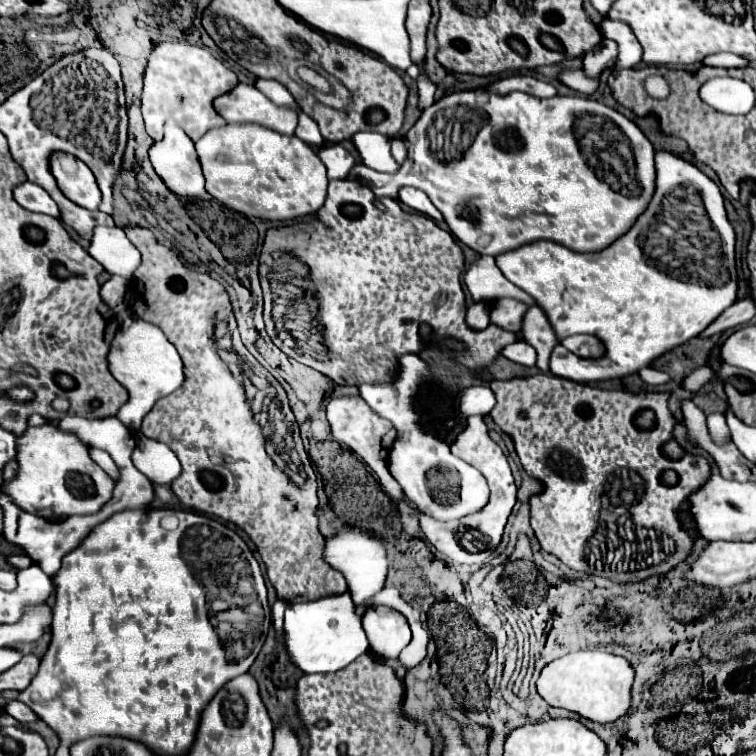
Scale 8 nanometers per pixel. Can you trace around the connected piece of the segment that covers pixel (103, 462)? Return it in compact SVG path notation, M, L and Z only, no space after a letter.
M90 448L90 456L115 482L119 480L119 468L117 468L117 464L111 460L111 456L107 452L97 448Z

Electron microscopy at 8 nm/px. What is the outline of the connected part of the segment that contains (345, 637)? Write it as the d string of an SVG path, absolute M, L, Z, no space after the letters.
M349 592L329 594L315 602L289 604L285 610L285 650L303 674L329 674L349 666L369 650L361 618L355 612Z

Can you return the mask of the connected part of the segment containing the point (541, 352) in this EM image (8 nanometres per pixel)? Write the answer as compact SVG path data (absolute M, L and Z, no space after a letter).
M541 308L527 310L525 320L523 320L521 338L537 350L536 366L539 366L543 372L549 372L549 356L553 348L559 344L559 340Z

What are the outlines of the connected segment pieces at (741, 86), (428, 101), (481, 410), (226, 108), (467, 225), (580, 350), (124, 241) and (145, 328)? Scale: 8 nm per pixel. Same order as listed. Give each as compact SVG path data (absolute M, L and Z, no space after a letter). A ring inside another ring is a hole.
M713 78L699 90L701 99L714 109L731 115L745 115L755 106L753 88L737 78Z
M421 70L421 76L417 80L417 86L419 86L419 112L423 112L427 106L431 106L435 102L437 86L431 80L427 80L423 70Z
M471 386L459 392L457 410L461 416L487 416L495 408L495 394L489 386Z
M237 84L231 92L215 98L213 108L227 122L255 122L287 136L295 132L299 122L295 108L277 106L255 86L247 84Z
M455 92L455 94L449 94L449 96L445 96L445 98L441 98L441 100L437 100L431 108L427 108L423 114L421 114L421 118L415 122L415 126L405 134L405 138L403 138L403 142L405 142L405 146L407 146L407 150L409 150L409 154L407 154L407 160L403 162L403 166L395 172L395 174L383 174L383 172L375 172L375 170L371 170L371 168L367 168L367 166L363 166L363 164L357 164L351 172L349 172L349 178L351 180L359 180L359 182L363 182L365 186L369 186L377 196L387 196L387 198L391 198L391 200L399 200L397 198L397 192L399 192L399 188L403 188L403 186L413 186L413 188L419 188L419 190L423 190L429 198L431 198L431 202L439 208L439 212L445 216L445 222L449 224L449 228L451 228L451 232L453 232L453 236L459 240L459 242L463 242L465 246L469 246L471 250L475 250L475 252L479 252L481 256L499 256L499 254L503 254L503 252L507 252L507 250L515 250L515 248L519 248L519 246L523 246L523 244L527 244L527 242L535 242L535 240L553 240L553 242L559 242L559 244L563 244L563 246L567 246L569 250L575 250L575 252L595 252L595 250L601 250L603 246L609 246L613 240L617 240L619 236L623 236L631 226L633 226L633 220L647 208L647 204L649 204L649 200L651 200L651 196L653 196L653 192L655 192L655 166L653 166L653 146L651 146L651 142L645 138L645 134L629 120L629 118L625 118L623 114L619 114L619 112L615 112L613 108L609 108L609 106L605 106L605 104L601 104L601 102L595 102L595 100L587 100L587 98L579 98L579 96L553 96L553 98L535 98L535 96L529 96L529 94L523 94L523 92L511 92L511 94L507 94L507 96L497 96L497 94L491 94L491 92ZM463 112L465 112L465 116L477 116L479 120L479 126L475 126L475 122L471 122L471 118L463 118ZM585 116L599 116L599 118L607 118L607 120L611 120L613 124L617 124L617 128L623 132L623 136L629 140L629 148L625 148L625 150L619 150L621 152L621 158L619 158L619 152L617 150L613 150L609 156L611 156L611 160L603 160L605 164L603 164L603 168L597 164L597 168L593 166L593 164L589 164L589 160L587 160L587 156L585 156L585 152L581 150L581 146L579 146L579 142L577 142L577 138L575 138L575 120L577 118L585 118Z
M567 336L561 340L561 346L565 346L569 352L581 356L581 358L601 358L605 356L605 346L597 336Z
M95 226L88 253L109 272L123 276L125 280L133 278L133 272L141 264L139 250L129 242L125 232L117 226Z
M125 318L121 320L121 328L117 330L111 352L109 352L109 370L119 384L123 384L129 392L129 400L117 412L117 418L127 428L141 428L143 418L153 408L153 404L175 392L183 384L183 362L177 350L169 344L163 332L139 318Z

